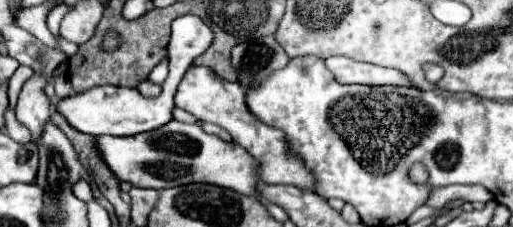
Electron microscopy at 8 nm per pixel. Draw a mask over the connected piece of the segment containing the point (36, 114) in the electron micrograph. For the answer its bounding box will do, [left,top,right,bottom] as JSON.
[16,72,50,142]

